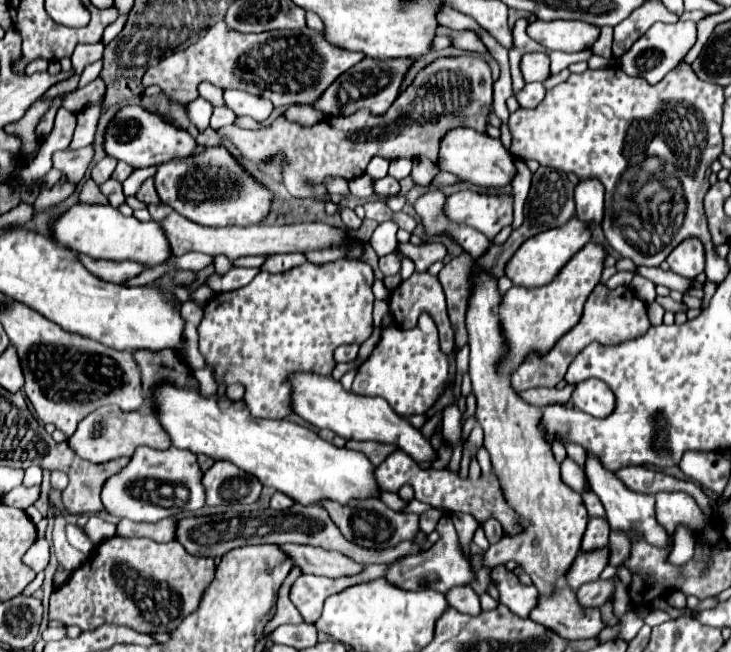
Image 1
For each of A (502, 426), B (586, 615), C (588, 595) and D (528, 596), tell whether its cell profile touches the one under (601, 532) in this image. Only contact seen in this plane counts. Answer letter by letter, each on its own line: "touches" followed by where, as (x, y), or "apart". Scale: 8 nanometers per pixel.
A: touches (583, 533)
B: apart
C: apart
D: apart

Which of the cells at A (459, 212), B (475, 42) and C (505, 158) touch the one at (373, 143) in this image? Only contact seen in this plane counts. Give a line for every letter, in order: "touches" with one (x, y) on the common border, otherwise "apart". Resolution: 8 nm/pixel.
A: apart
B: touches (476, 53)
C: touches (452, 130)

